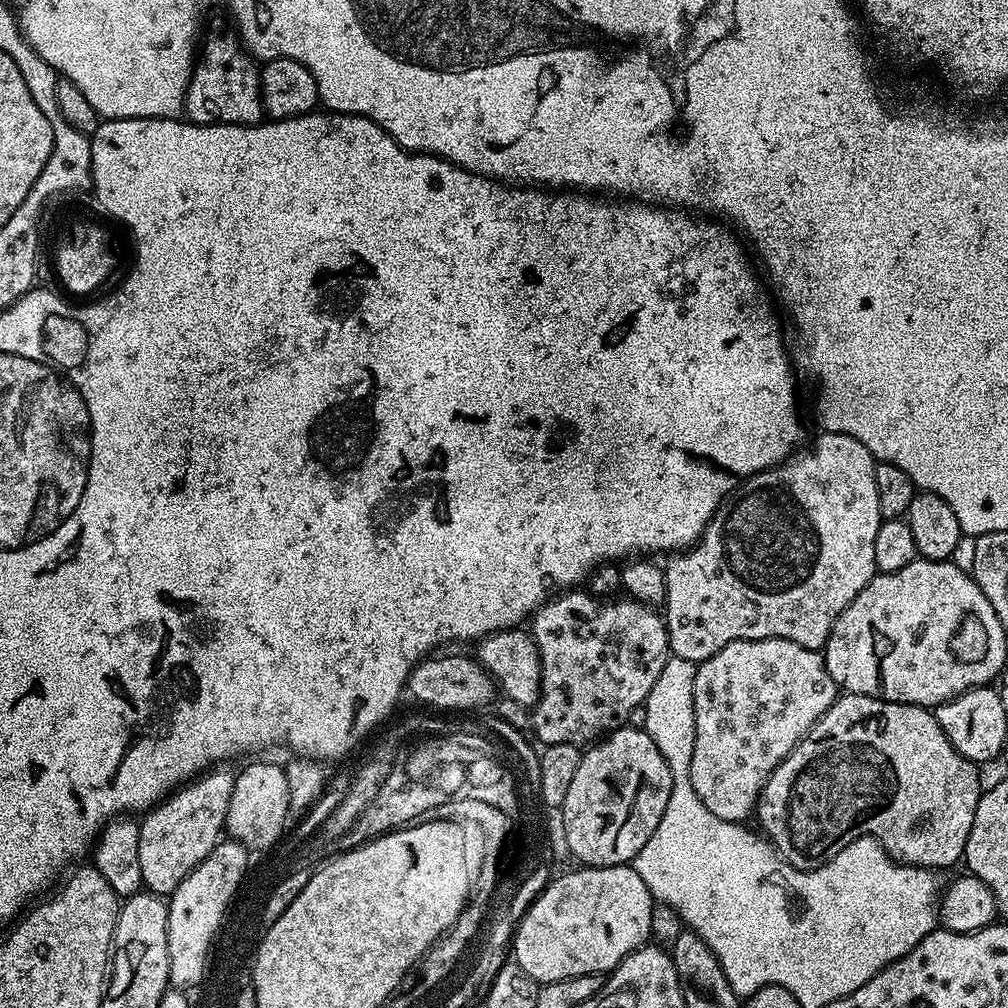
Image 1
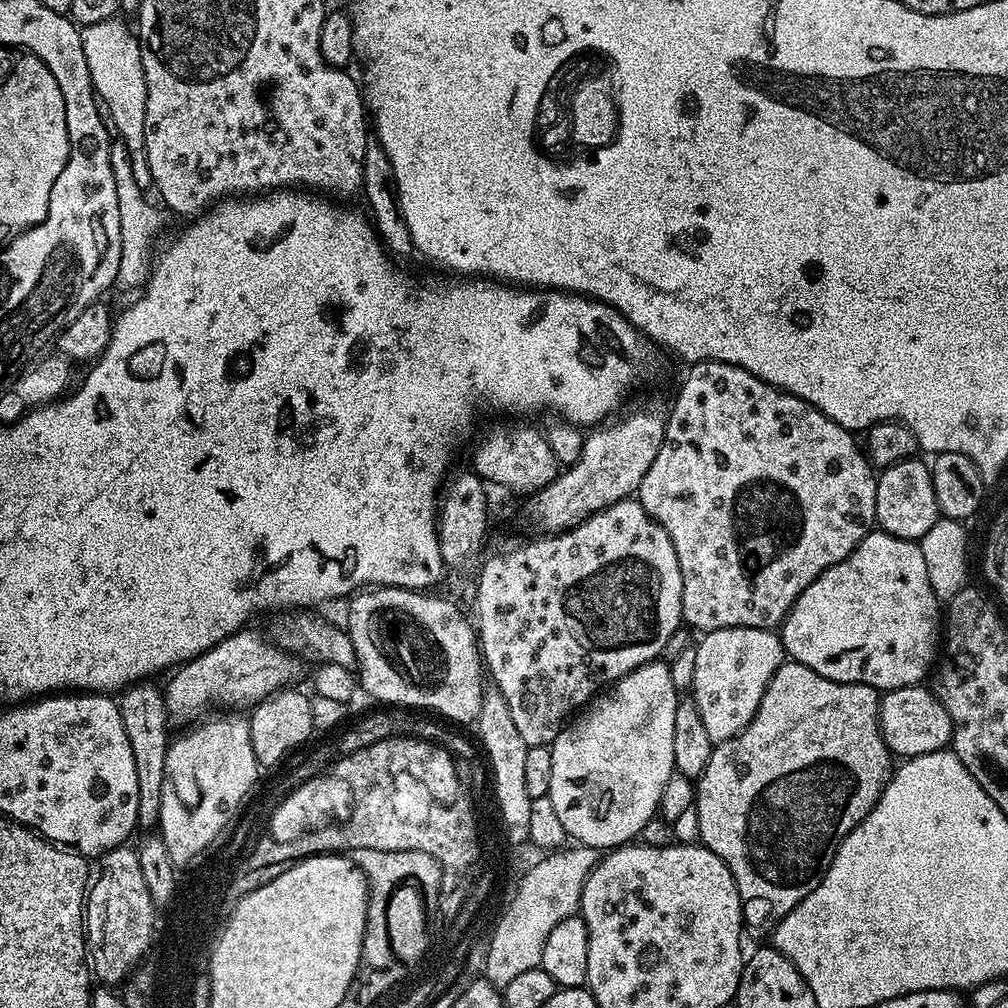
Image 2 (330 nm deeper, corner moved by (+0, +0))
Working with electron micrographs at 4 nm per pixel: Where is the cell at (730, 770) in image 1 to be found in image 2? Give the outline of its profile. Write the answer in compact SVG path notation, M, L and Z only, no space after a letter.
M723 628L705 632L699 640L690 698L702 714L706 734L717 745L734 738L752 721L770 678L786 662L786 653L779 635L771 628Z

